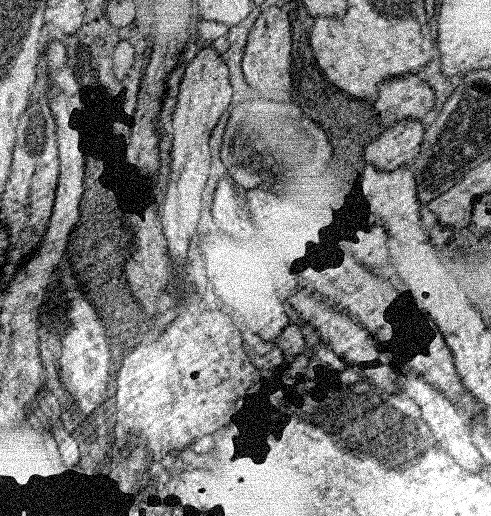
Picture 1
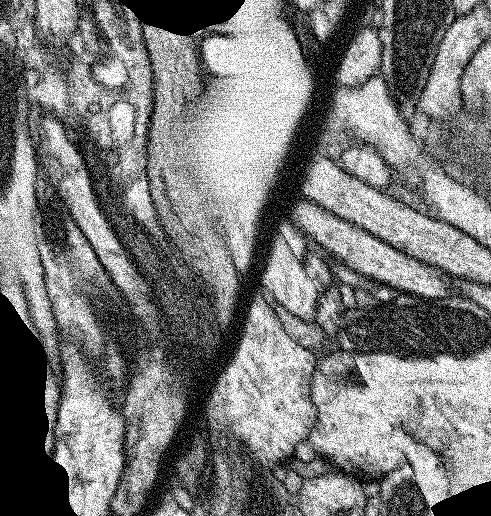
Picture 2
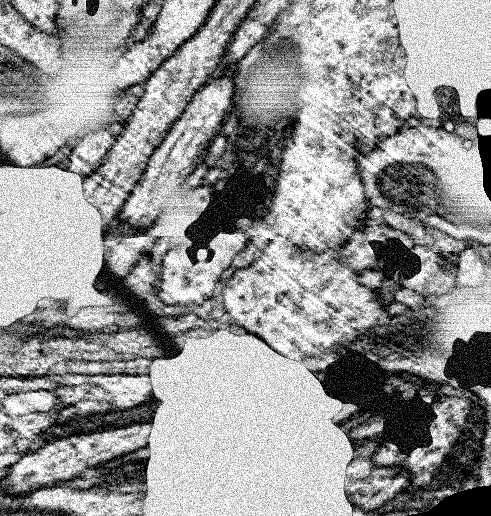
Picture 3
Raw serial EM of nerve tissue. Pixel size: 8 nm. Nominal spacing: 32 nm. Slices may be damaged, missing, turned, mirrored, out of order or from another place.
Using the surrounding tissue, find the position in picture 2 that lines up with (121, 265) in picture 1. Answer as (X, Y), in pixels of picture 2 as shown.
(218, 317)

